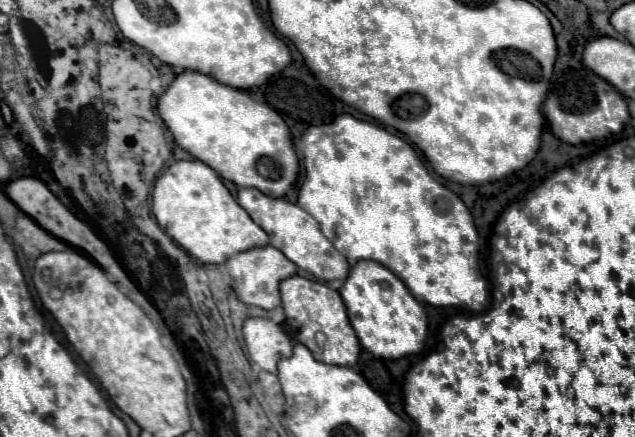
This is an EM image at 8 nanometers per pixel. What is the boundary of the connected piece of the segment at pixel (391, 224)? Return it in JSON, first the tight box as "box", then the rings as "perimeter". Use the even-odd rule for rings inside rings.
{"box":[297,113,489,311],"perimeter":[[[343,113],[336,116],[331,123],[327,125],[315,125],[309,127],[303,137],[297,143],[297,153],[305,165],[305,181],[301,185],[298,192],[297,205],[301,205],[301,209],[305,209],[321,227],[321,231],[327,235],[327,239],[347,257],[347,261],[351,265],[355,265],[361,259],[373,259],[381,265],[385,265],[387,269],[391,269],[401,281],[405,281],[407,289],[413,293],[413,297],[417,297],[417,301],[427,303],[427,305],[435,305],[435,307],[467,307],[469,311],[483,311],[483,307],[489,301],[489,285],[487,281],[481,277],[479,273],[479,265],[477,265],[477,247],[479,247],[479,235],[477,229],[473,225],[473,217],[469,213],[469,209],[465,207],[465,203],[447,187],[439,185],[437,181],[433,181],[427,173],[427,169],[421,165],[421,161],[417,159],[415,151],[397,135],[389,133],[387,129],[383,129],[381,125],[369,123],[369,121],[361,121],[355,119],[349,113]]]}

